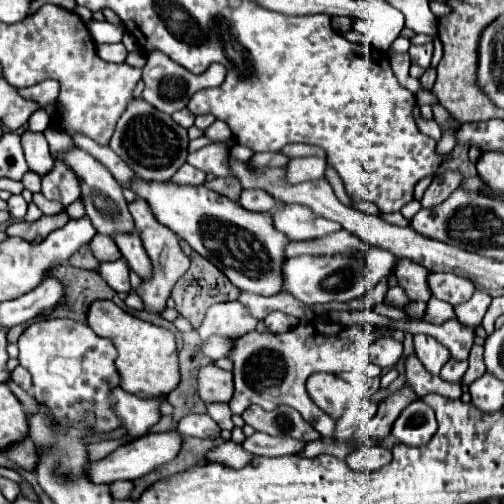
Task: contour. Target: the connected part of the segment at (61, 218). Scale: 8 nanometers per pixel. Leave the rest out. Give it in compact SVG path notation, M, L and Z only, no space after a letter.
M60 211L56 215L42 215L38 221L34 223L26 223L26 221L18 221L18 223L12 223L6 233L10 237L22 237L30 243L40 243L52 229L58 229L58 227L64 227L66 221L68 221L68 213L66 211Z

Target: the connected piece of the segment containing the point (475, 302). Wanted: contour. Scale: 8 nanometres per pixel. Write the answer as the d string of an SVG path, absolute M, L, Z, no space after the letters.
M476 291L474 295L472 295L472 299L470 301L466 301L464 305L460 305L460 307L454 307L454 311L456 311L456 315L458 315L458 321L462 323L462 325L480 325L482 323L482 317L484 317L484 313L486 313L486 309L488 309L488 305L490 305L490 297L486 295L486 293L480 293L480 291Z

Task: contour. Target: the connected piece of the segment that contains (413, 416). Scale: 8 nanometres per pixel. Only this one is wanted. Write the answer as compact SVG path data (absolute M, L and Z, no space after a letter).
M418 399L410 403L394 421L392 435L404 445L420 447L432 439L436 429L438 429L438 423L434 417L434 409L428 407L422 399Z

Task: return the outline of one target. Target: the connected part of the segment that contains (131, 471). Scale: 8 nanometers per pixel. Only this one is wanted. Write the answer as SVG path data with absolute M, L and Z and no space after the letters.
M166 431L166 433L148 433L128 445L118 447L108 457L92 463L92 481L96 483L114 483L118 479L138 479L146 473L154 471L156 467L170 463L182 449L184 437L178 431Z

